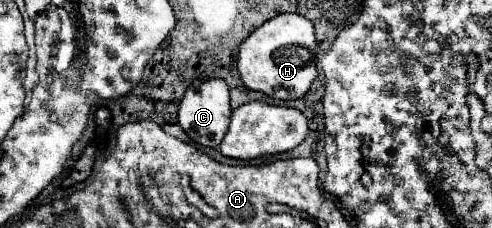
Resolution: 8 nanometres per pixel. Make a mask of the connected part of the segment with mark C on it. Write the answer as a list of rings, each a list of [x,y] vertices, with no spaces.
[[[197,79],[187,87],[179,105],[179,125],[195,143],[205,147],[219,147],[229,129],[229,121],[229,87],[223,79]]]

